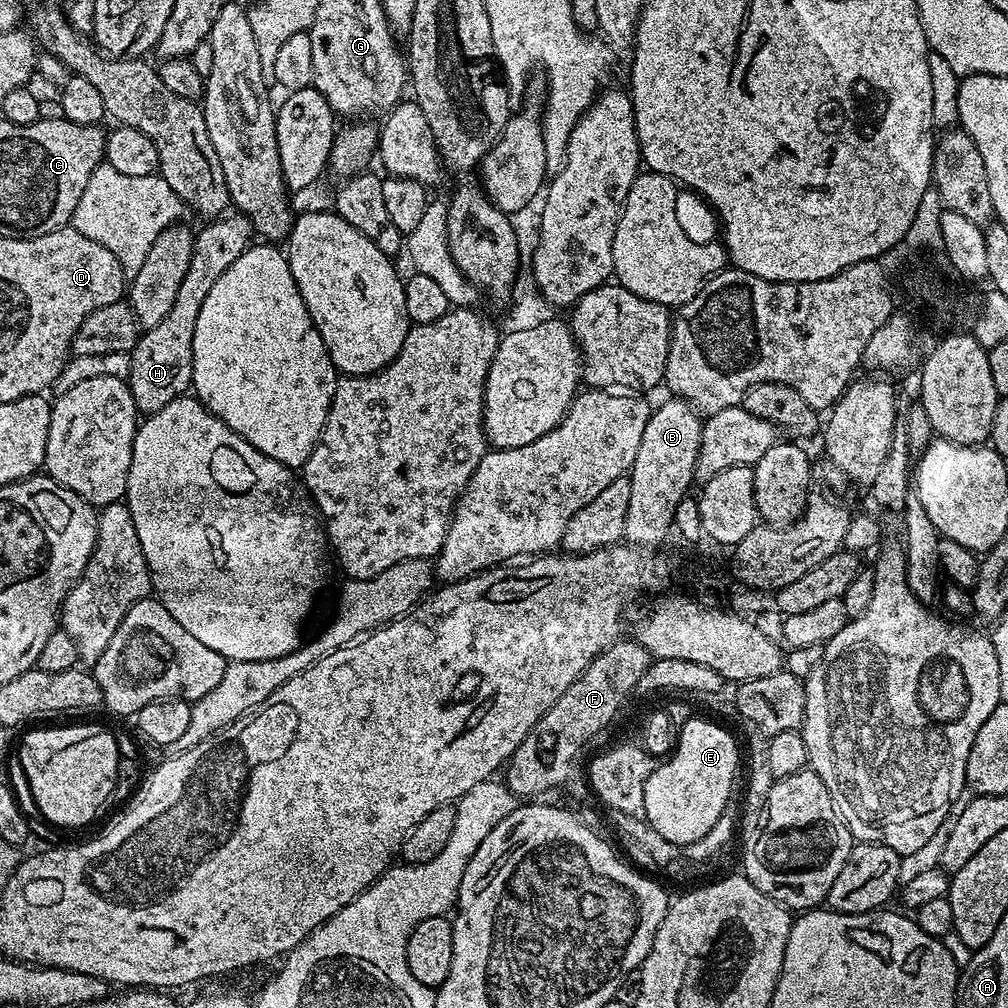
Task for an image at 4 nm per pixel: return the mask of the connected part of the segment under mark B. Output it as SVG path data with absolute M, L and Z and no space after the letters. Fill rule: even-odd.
M668 398L665 404L656 404L652 416L646 422L646 430L642 434L642 446L638 446L638 454L634 454L632 471L628 476L630 482L630 507L626 510L624 540L637 548L656 550L660 543L667 538L668 532L673 531L672 519L674 510L678 510L678 502L688 495L688 487L696 480L696 463L704 437L704 426L701 413L691 404L679 398Z

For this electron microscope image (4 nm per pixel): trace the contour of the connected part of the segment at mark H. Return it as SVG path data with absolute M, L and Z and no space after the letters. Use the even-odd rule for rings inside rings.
M237 210L207 221L201 232L195 233L192 241L190 264L186 266L186 278L178 286L174 306L166 313L166 318L158 326L147 329L131 350L130 370L126 381L128 389L140 414L151 414L162 410L174 398L185 395L192 387L192 347L194 346L194 326L206 294L214 287L214 282L226 274L226 270L249 247L254 233L251 222Z

